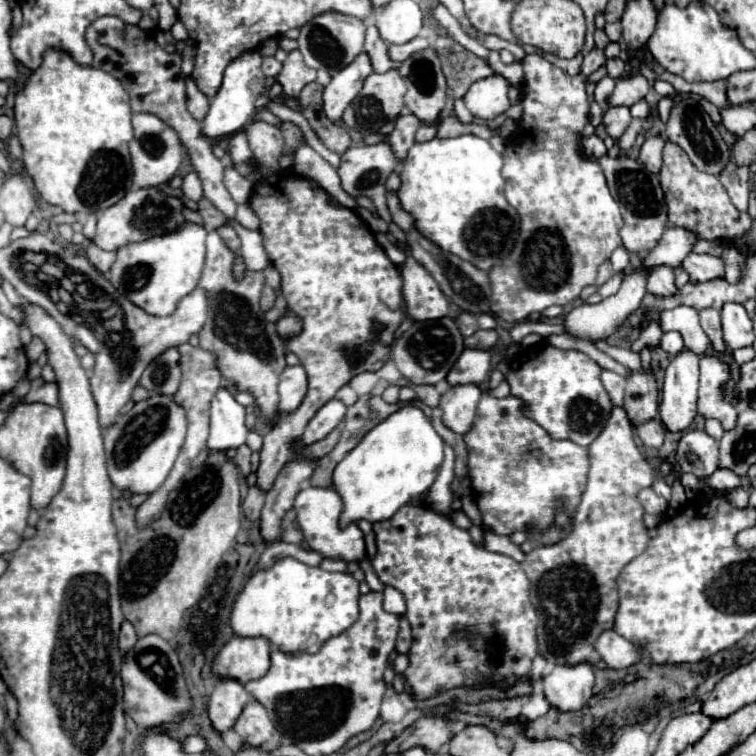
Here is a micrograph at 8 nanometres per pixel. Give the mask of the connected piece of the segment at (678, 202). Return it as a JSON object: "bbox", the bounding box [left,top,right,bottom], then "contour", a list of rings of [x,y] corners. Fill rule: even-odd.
{"bbox":[659,141,753,239],"contour":[[[667,141],[663,149],[663,167],[659,173],[661,189],[665,193],[667,201],[667,225],[683,225],[683,229],[695,229],[699,233],[699,239],[739,239],[743,237],[751,227],[753,219],[749,213],[743,213],[731,205],[731,199],[727,197],[725,187],[719,183],[717,177],[711,177],[711,173],[703,173],[691,165],[691,159],[679,145]]]}

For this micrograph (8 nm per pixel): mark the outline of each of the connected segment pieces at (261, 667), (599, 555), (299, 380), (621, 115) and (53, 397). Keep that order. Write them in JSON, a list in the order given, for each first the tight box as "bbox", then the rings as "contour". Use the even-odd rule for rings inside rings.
[{"bbox":[213,635,271,681],"contour":[[[235,635],[215,657],[213,671],[219,677],[251,681],[263,677],[271,667],[271,643],[265,637]]]},{"bbox":[525,407,655,667],"contour":[[[613,407],[605,429],[589,445],[589,457],[589,481],[575,513],[571,535],[551,547],[535,547],[525,557],[525,573],[531,581],[531,603],[539,617],[539,653],[557,665],[587,661],[605,667],[593,643],[603,631],[613,629],[619,609],[617,575],[649,543],[637,493],[653,483],[655,471],[641,455],[635,443],[635,429],[623,407]]]},{"bbox":[279,365,307,415],"contour":[[[301,365],[285,367],[279,383],[279,413],[287,415],[295,411],[307,393],[307,375]]]},{"bbox":[603,107,631,139],"contour":[[[611,107],[611,109],[607,109],[605,115],[603,115],[603,123],[607,127],[609,137],[619,139],[625,133],[627,125],[631,123],[629,107]]]},{"bbox":[23,377,59,405],"contour":[[[37,377],[31,381],[31,391],[23,397],[23,401],[31,403],[31,401],[41,401],[47,405],[59,405],[59,389],[57,383],[51,381],[47,383],[43,377]]]}]

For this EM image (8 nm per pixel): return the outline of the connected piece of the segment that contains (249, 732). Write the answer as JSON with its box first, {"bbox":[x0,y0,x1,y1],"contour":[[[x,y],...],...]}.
{"bbox":[233,699,281,751],"contour":[[[255,699],[245,705],[233,729],[243,741],[261,751],[273,751],[281,743],[279,731],[275,729],[275,725],[271,725],[271,719],[267,717],[267,709]]]}

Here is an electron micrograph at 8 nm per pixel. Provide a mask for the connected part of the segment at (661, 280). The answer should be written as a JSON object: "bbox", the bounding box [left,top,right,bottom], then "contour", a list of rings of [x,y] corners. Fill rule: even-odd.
{"bbox":[647,265,677,297],"contour":[[[659,265],[649,271],[647,275],[647,293],[653,293],[657,297],[669,297],[677,291],[675,287],[673,269],[667,265]]]}

